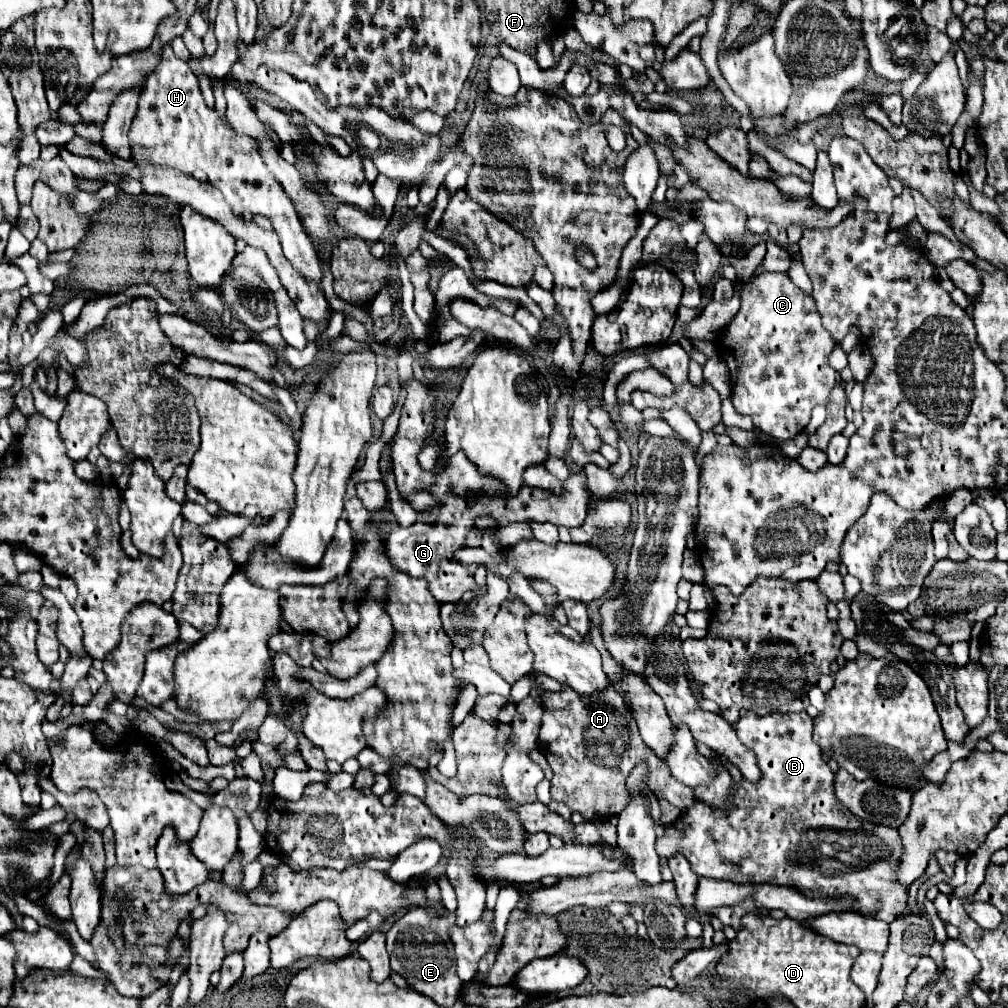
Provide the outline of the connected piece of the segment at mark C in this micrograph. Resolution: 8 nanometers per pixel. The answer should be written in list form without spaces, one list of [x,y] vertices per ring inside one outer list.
[[[760,273],[755,280],[746,284],[741,303],[740,312],[730,320],[716,340],[720,348],[718,352],[724,352],[724,362],[730,368],[732,404],[740,414],[750,416],[760,432],[776,440],[790,440],[808,426],[812,408],[828,402],[830,390],[836,382],[836,372],[828,366],[828,356],[836,342],[822,326],[812,296],[802,292],[788,274]]]

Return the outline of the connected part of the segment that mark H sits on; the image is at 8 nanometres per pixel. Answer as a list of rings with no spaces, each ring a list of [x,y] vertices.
[[[170,46],[164,48],[162,62],[150,74],[148,86],[140,96],[138,114],[132,124],[132,152],[136,164],[158,164],[162,168],[170,166],[188,174],[204,170],[208,174],[208,182],[224,194],[234,212],[266,216],[280,236],[284,256],[290,264],[308,280],[320,284],[322,262],[318,260],[316,248],[296,216],[292,200],[264,166],[254,140],[238,136],[232,128],[224,126],[214,110],[206,108],[196,76],[184,60],[174,56]]]

